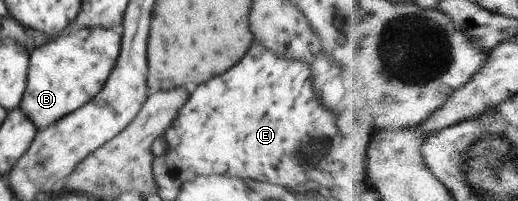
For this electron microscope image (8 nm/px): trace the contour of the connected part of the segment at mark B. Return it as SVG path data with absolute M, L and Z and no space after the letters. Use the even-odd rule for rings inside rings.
M83 28L67 36L51 38L30 54L27 82L19 110L38 131L79 110L103 90L115 63L119 62L119 48L121 34L105 28Z

